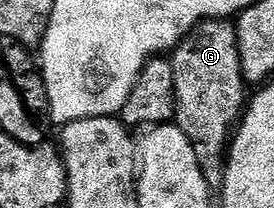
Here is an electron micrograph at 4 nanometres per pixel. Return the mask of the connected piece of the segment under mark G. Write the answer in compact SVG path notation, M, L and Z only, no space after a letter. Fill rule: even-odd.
M212 18L194 26L175 47L171 63L175 73L174 125L189 136L189 144L193 144L193 152L197 152L197 164L201 164L201 172L212 191L222 191L229 143L249 98L241 72L235 22Z

